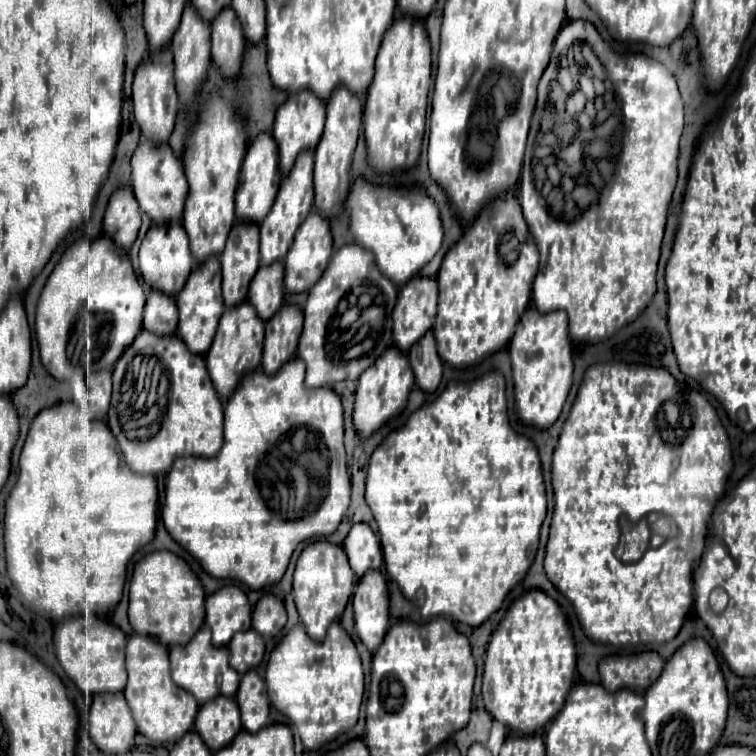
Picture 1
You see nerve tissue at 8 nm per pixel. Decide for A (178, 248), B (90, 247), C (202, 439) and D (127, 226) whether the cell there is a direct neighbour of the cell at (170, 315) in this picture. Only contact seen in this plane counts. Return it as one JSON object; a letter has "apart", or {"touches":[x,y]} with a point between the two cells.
{"A":{"touches":[161,291]},"B":{"touches":[143,308]},"C":{"touches":[156,332]},"D":"apart"}

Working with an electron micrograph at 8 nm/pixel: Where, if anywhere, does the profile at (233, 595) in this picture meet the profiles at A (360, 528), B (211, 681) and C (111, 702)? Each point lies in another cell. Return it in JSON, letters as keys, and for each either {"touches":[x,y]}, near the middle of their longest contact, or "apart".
{"A":"apart","B":{"touches":[211,637]},"C":"apart"}

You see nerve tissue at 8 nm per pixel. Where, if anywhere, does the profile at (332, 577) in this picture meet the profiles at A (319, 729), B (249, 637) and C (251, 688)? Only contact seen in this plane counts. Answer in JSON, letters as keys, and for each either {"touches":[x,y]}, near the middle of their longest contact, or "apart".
{"A":{"touches":[325,632]},"B":"apart","C":"apart"}

